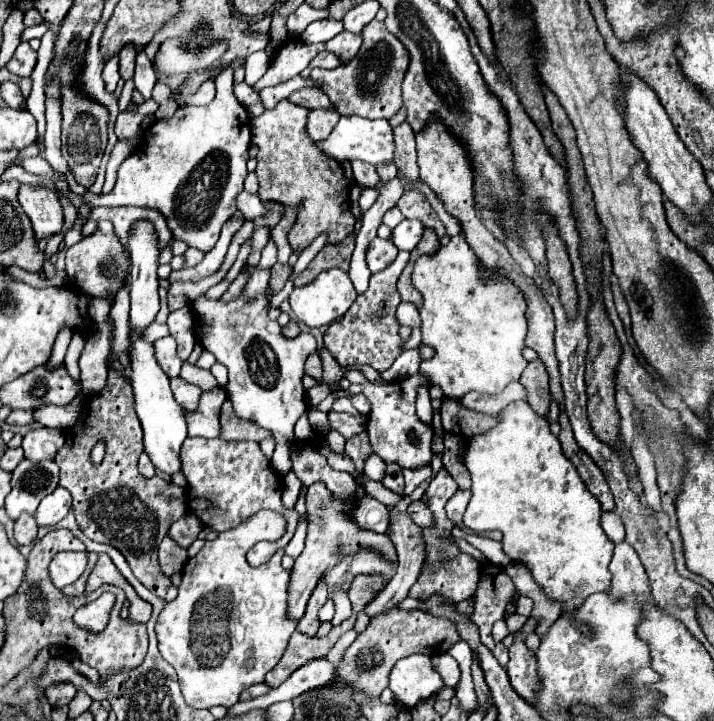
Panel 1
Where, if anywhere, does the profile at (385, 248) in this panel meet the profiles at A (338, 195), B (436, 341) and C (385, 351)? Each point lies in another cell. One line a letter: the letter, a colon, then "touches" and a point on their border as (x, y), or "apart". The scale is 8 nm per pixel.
A: apart
B: apart
C: touches (388, 266)

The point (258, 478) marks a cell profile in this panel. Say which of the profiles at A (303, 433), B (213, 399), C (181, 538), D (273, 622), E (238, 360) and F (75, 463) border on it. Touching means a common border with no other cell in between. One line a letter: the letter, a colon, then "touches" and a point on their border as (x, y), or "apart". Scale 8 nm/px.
A: apart
B: touches (204, 437)
C: touches (197, 518)
D: touches (262, 540)
E: touches (275, 469)
F: touches (187, 500)

